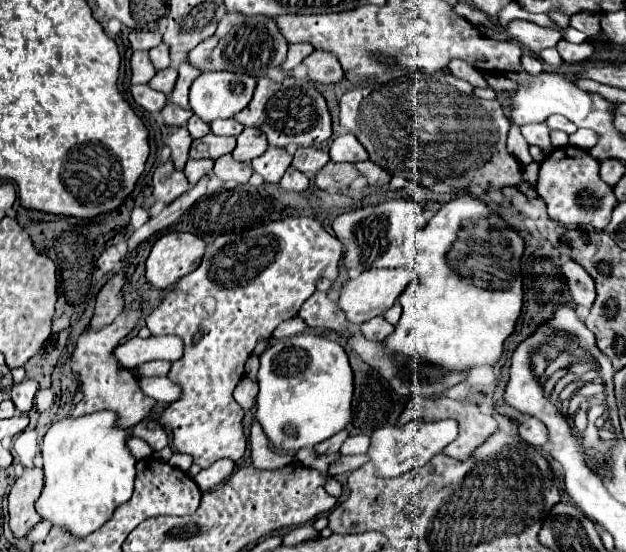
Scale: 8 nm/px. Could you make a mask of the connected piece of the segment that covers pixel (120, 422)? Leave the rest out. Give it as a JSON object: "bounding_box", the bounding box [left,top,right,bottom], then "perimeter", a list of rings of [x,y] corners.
{"bounding_box":[70,305,156,429],"perimeter":[[[140,305],[124,309],[124,313],[118,315],[108,327],[100,331],[86,331],[78,337],[78,343],[72,355],[72,371],[80,375],[84,399],[74,407],[70,417],[82,417],[82,415],[90,415],[102,409],[110,409],[116,413],[116,427],[124,427],[124,429],[130,429],[136,423],[150,417],[150,411],[156,405],[156,401],[146,397],[138,387],[138,379],[130,375],[130,371],[124,369],[118,363],[118,359],[112,357],[112,351],[132,331],[138,317],[140,317]]]}

